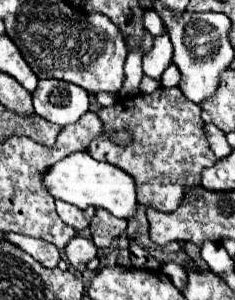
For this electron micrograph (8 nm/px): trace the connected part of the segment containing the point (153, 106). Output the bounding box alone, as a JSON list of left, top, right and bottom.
[88,87,216,211]

